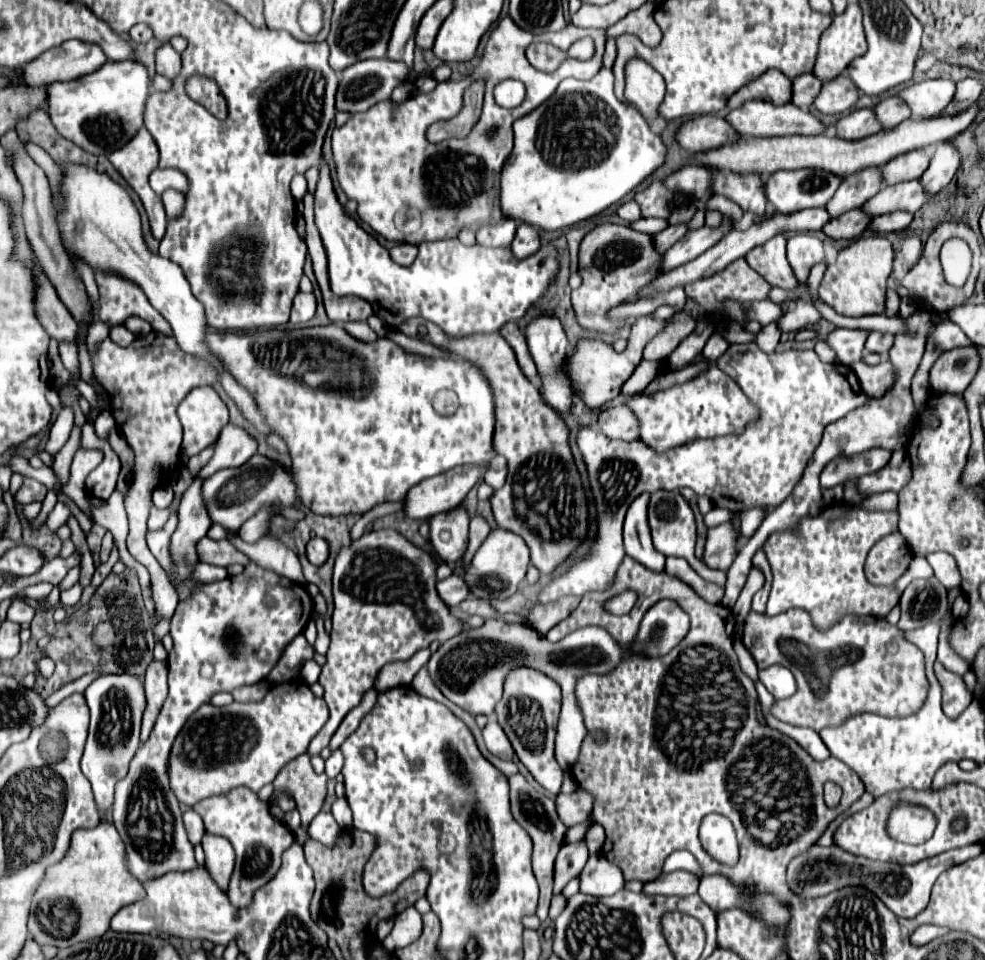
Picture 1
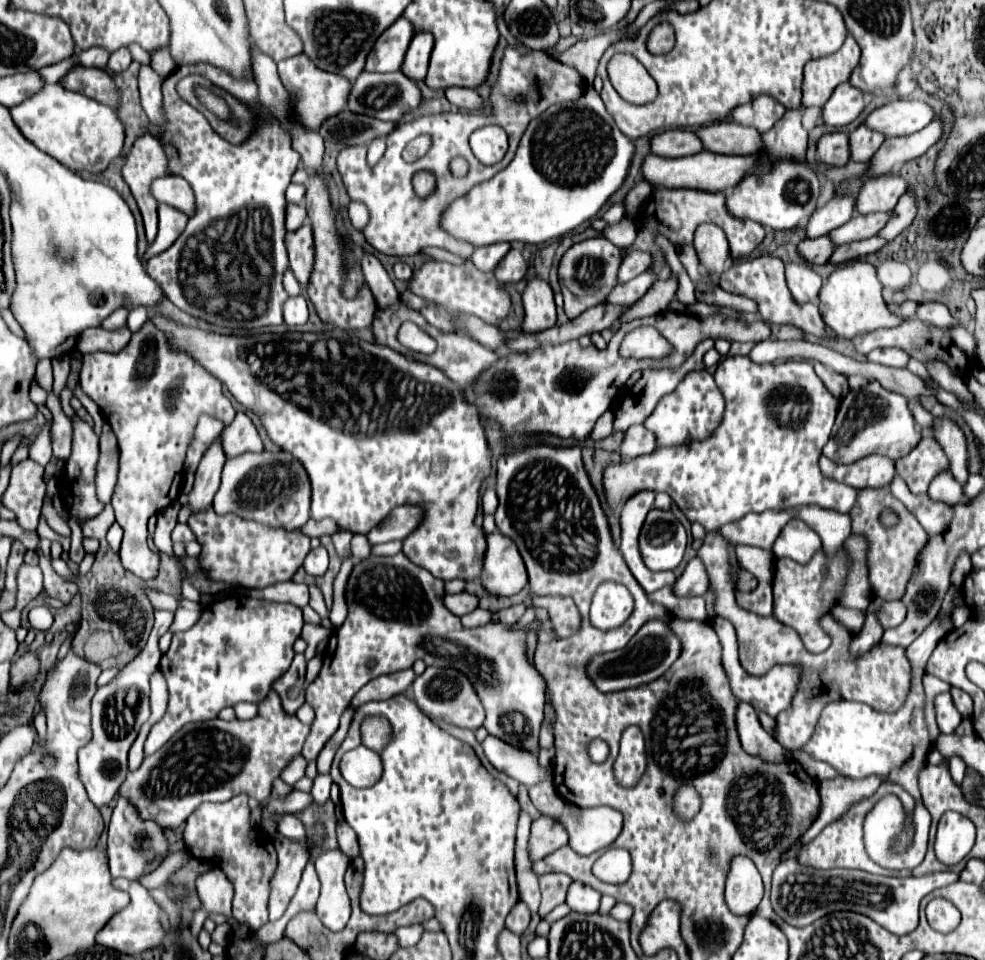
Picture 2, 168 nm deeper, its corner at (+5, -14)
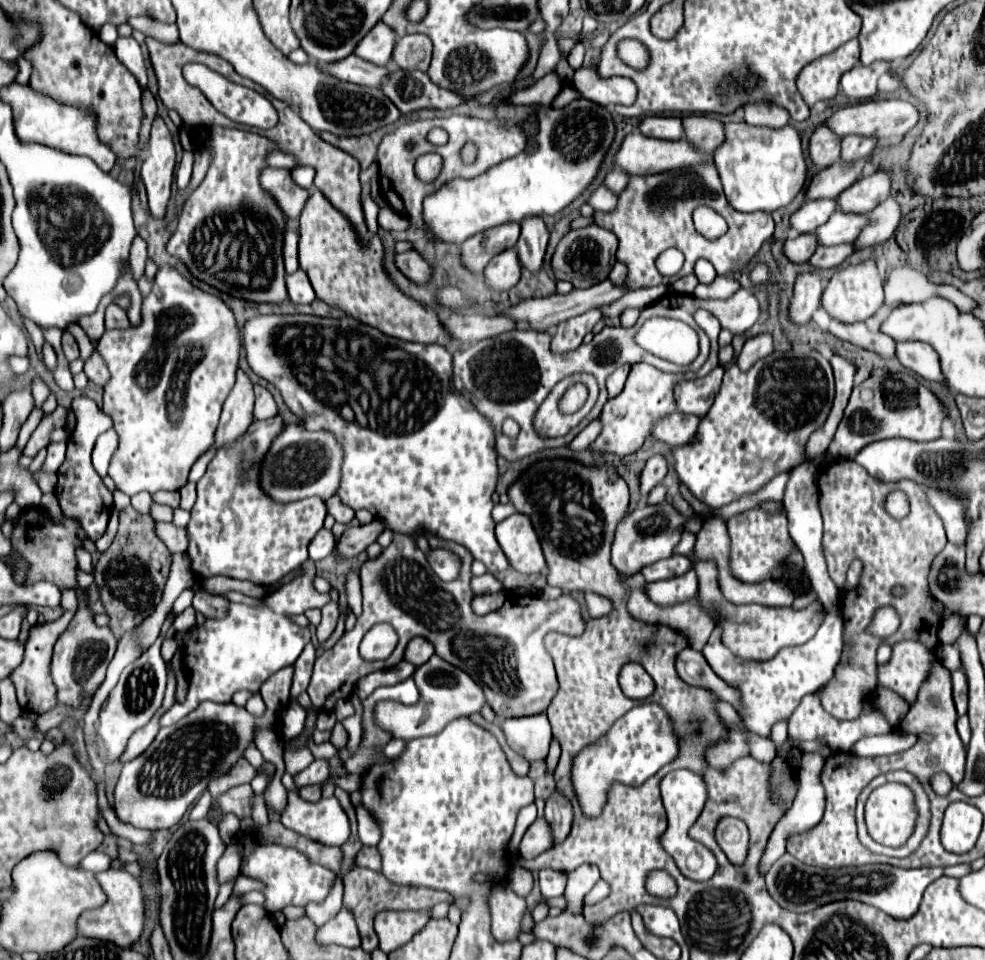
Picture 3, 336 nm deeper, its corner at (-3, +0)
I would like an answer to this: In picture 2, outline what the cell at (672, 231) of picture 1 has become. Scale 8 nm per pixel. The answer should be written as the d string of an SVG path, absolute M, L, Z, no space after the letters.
M630 251L620 267L620 283L626 283L630 279L634 279L636 275L644 273L648 267L652 265L652 255L648 255L648 251Z

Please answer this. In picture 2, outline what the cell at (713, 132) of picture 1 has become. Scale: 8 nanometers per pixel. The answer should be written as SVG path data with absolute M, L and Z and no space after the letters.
M674 129L652 137L652 153L660 157L688 157L700 151L704 151L704 143L700 143L694 131Z

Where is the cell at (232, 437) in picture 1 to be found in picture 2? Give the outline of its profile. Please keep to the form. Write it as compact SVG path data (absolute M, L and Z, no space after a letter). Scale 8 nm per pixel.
M238 413L234 417L234 421L224 427L222 449L228 459L234 459L244 453L260 453L262 451L260 435L244 413Z

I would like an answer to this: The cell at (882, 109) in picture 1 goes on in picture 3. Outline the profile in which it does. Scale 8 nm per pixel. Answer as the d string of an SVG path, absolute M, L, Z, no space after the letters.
M844 137L842 139L842 151L840 151L840 159L842 161L860 161L864 157L868 157L876 147L876 139L874 137Z

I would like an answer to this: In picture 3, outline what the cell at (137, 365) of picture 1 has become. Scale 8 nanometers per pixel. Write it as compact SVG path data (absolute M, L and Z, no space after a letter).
M160 267L150 295L142 305L142 323L128 329L108 329L96 349L106 359L110 381L104 387L104 413L114 421L120 437L108 475L126 495L140 491L178 491L194 461L214 447L214 433L222 405L234 387L240 357L240 333L232 309L216 295L196 289L174 267Z

